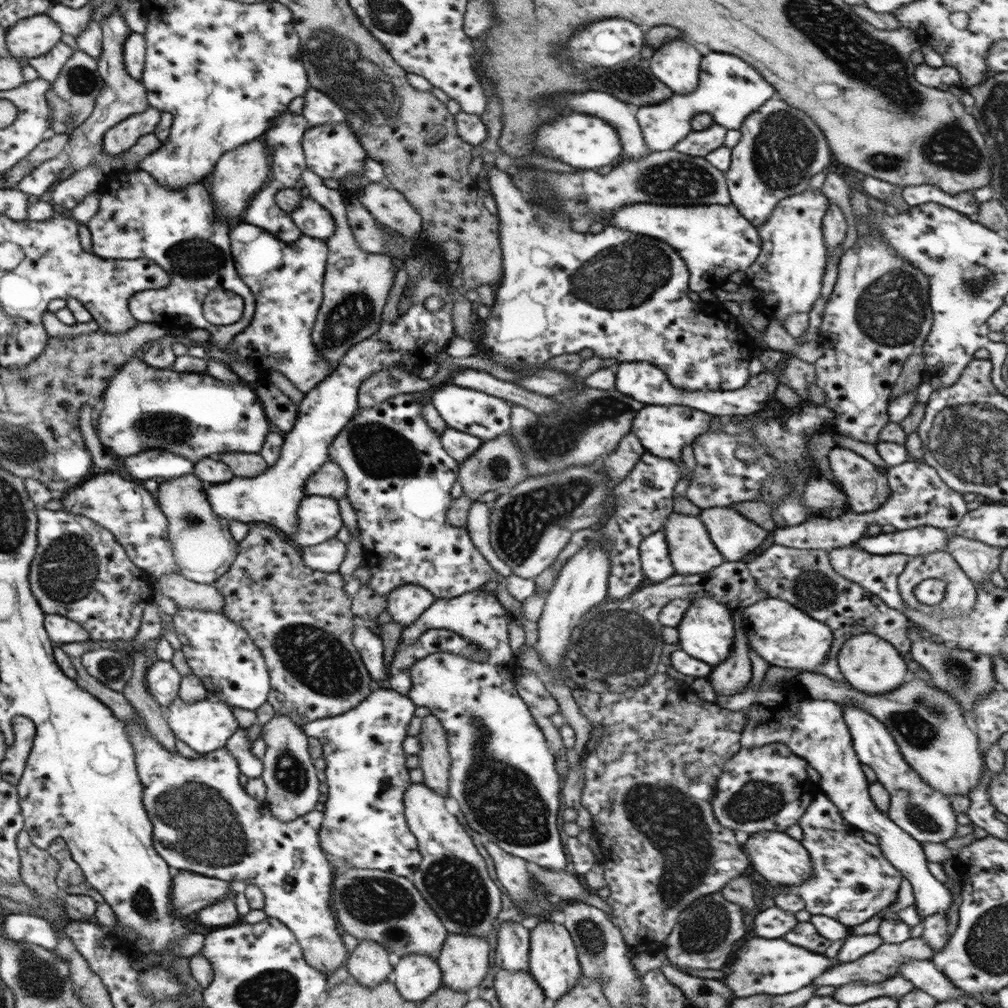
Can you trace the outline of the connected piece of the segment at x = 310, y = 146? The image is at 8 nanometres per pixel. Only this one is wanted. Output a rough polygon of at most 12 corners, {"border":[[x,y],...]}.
{"border":[[346,122],[310,127],[307,168],[340,181],[363,172],[368,153]]}

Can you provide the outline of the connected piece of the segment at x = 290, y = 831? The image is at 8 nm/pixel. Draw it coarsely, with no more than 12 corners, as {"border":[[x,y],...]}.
{"border":[[125,721],[172,871],[256,885],[303,950],[347,961],[324,815],[280,822],[226,747],[169,751]]}

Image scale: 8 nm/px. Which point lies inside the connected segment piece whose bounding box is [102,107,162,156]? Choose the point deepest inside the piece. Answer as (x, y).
(122, 136)

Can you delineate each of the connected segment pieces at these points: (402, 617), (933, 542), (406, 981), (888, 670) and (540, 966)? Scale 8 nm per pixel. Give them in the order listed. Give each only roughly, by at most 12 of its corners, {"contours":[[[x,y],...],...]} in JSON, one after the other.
{"contours":[[[406,582],[387,596],[394,622],[416,622],[435,599]],[[917,525],[862,536],[851,545],[870,554],[911,558],[947,550],[951,533]],[[410,953],[393,966],[392,982],[416,1004],[443,984],[431,956]],[[870,633],[852,636],[837,661],[862,693],[902,685],[902,654]],[[546,919],[529,931],[530,974],[548,1004],[582,974],[564,924]]]}

